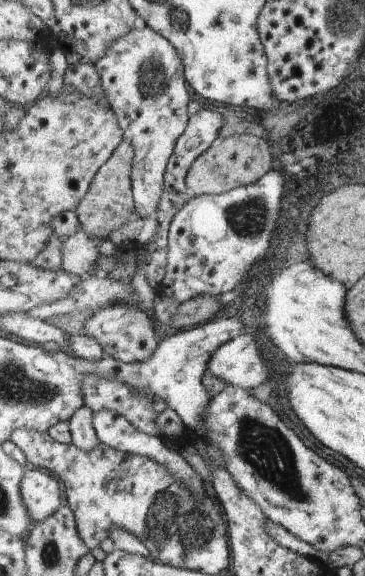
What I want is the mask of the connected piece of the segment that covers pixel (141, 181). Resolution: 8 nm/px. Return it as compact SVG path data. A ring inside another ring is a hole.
M141 22L138 28L130 30L130 34L114 42L95 65L101 74L102 88L106 92L107 101L118 116L122 130L125 131L126 141L136 150L136 156L132 162L135 216L142 220L156 217L158 206L162 202L162 194L165 193L165 176L170 157L173 156L182 134L186 132L191 117L190 115L188 117L188 104L192 96L188 90L189 82L185 77L185 63L168 38L164 38L163 34Z

